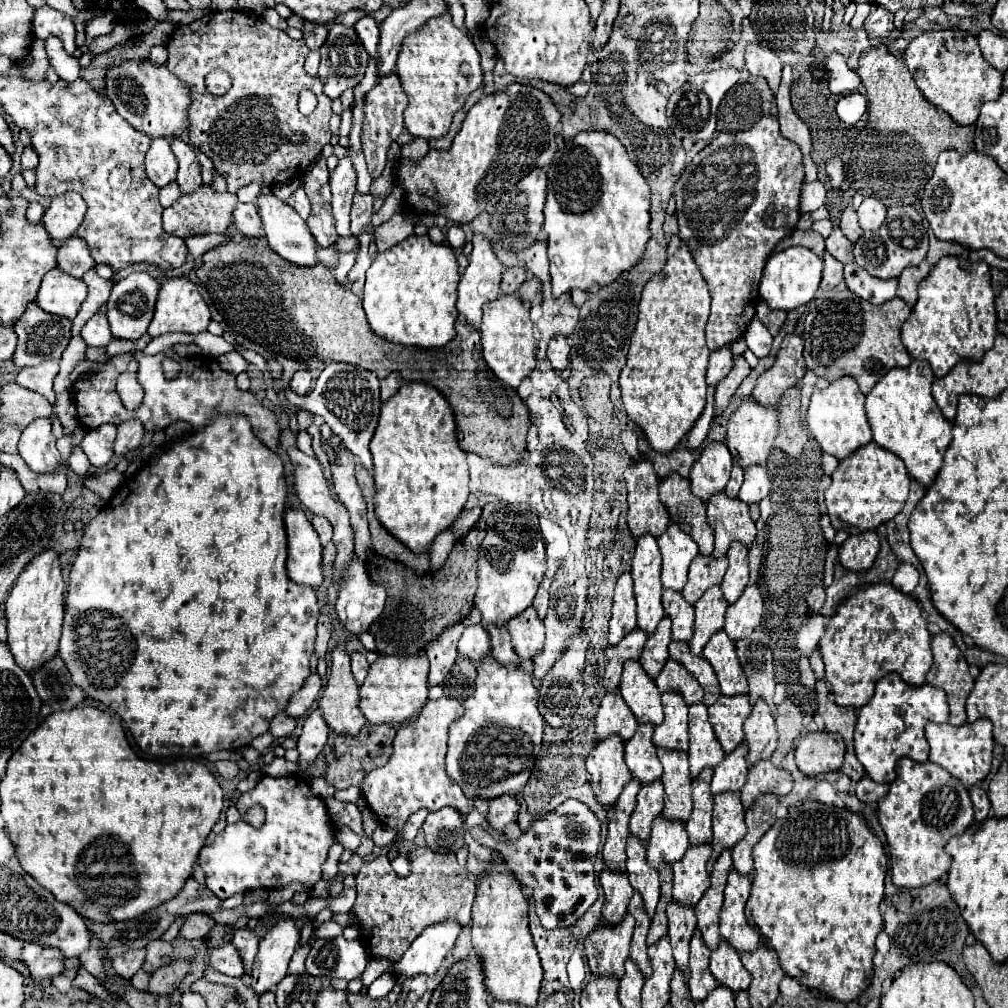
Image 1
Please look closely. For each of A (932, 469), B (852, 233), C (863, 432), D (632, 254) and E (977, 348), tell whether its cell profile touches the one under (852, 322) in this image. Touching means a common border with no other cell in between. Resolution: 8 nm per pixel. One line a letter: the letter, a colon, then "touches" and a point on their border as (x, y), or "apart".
A: touches (888, 372)
B: apart
C: touches (854, 379)
D: apart
E: touches (900, 336)

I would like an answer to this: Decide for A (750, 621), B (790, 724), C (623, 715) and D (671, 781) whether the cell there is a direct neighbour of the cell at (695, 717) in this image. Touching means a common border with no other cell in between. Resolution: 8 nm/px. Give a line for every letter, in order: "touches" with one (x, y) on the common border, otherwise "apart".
A: apart
B: apart
C: apart
D: touches (688, 765)

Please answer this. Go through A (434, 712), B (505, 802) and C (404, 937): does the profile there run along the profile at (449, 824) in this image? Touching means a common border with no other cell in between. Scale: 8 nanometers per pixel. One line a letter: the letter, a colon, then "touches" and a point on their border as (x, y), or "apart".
A: touches (448, 806)
B: apart
C: touches (439, 852)

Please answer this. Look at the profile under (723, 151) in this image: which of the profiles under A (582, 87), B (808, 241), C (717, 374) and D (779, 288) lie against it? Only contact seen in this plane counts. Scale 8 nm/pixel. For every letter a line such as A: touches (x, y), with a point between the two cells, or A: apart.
A: apart
B: touches (783, 237)
C: touches (720, 348)
D: touches (761, 275)

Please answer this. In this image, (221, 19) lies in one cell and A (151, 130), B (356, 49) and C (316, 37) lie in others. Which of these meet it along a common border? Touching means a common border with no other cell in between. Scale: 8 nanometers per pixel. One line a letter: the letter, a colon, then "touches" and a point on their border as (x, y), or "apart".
A: touches (189, 94)
B: touches (322, 88)
C: touches (306, 44)

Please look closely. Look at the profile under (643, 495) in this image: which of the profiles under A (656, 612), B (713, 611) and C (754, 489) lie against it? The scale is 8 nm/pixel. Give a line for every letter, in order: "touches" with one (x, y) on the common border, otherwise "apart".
A: touches (646, 533)
B: apart
C: apart

